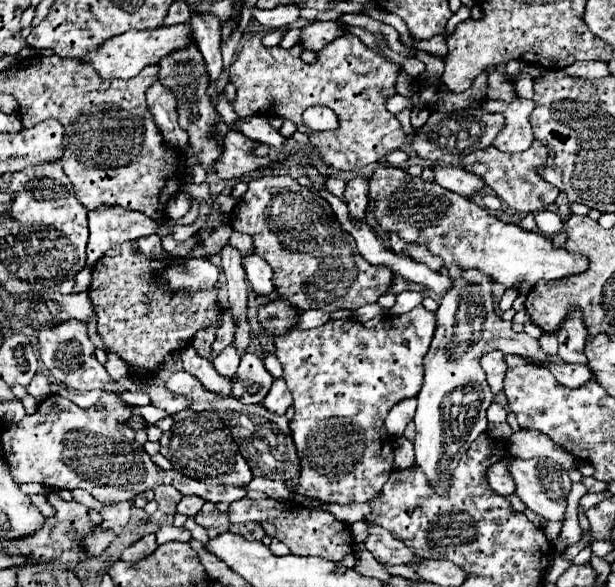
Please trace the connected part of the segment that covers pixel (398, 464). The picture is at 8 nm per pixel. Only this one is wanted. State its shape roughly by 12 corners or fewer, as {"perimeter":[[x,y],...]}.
{"perimeter":[[406,436],[394,444],[394,470],[414,466],[414,444]]}

